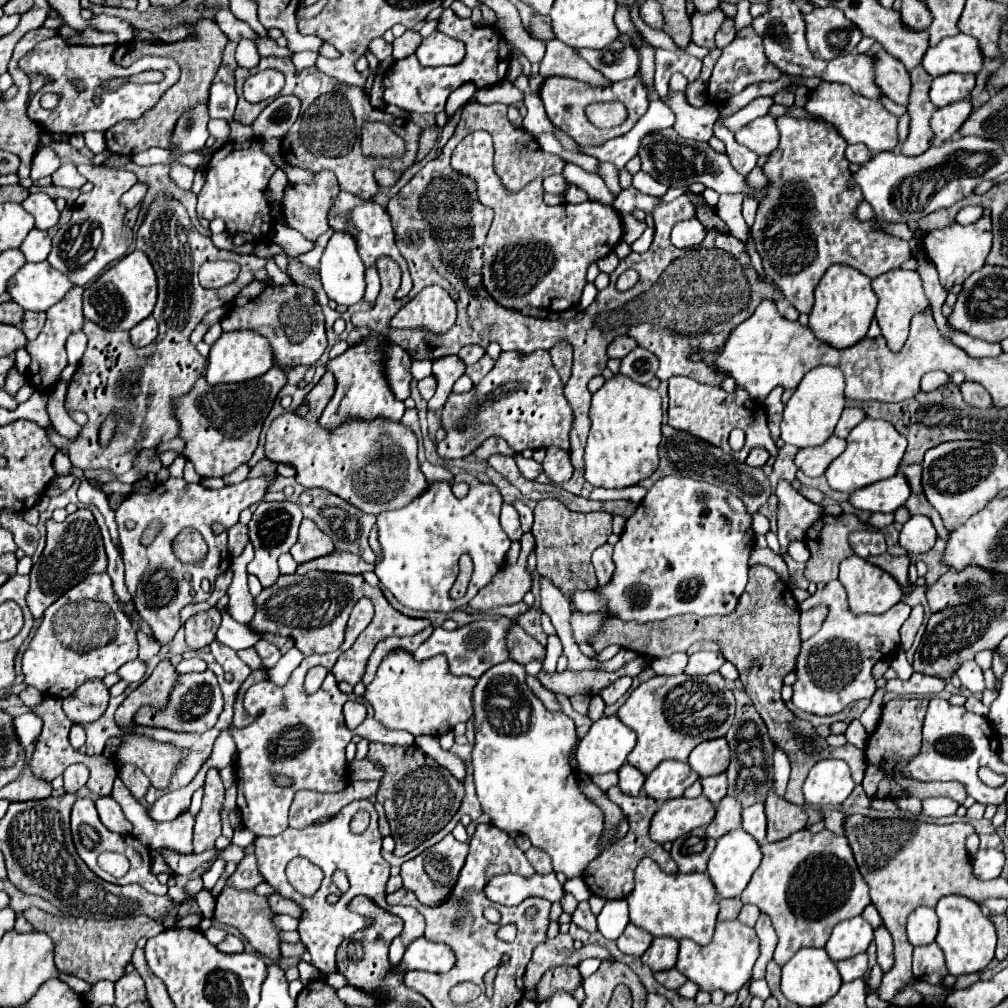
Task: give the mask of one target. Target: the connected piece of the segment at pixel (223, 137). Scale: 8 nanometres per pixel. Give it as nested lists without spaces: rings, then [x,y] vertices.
[[[210,119],[208,121],[208,131],[210,131],[210,135],[214,135],[220,141],[220,145],[224,145],[228,141],[228,121]]]

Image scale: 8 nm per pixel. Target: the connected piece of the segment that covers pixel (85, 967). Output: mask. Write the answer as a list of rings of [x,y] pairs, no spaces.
[[[30,907],[22,911],[22,915],[34,925],[36,931],[44,931],[54,941],[54,963],[62,973],[76,975],[88,983],[96,983],[100,979],[118,981],[124,975],[124,965],[130,961],[136,943],[140,937],[158,935],[164,925],[146,915],[138,917],[122,917],[112,921],[94,921],[84,917],[58,917],[50,915],[38,907]]]

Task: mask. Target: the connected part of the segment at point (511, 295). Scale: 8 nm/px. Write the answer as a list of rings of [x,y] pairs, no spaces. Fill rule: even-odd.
[[[486,131],[466,135],[452,153],[452,167],[478,183],[478,201],[494,210],[494,221],[484,243],[482,279],[486,291],[500,305],[518,311],[528,305],[558,313],[576,307],[586,285],[586,267],[608,255],[622,237],[620,215],[598,201],[550,207],[544,203],[540,177],[522,191],[510,193],[494,173],[492,157],[492,137]]]

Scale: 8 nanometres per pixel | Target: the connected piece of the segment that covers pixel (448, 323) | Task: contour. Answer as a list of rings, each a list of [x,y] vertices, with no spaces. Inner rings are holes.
[[[432,285],[424,287],[414,301],[406,303],[392,319],[392,327],[426,327],[434,333],[444,333],[454,325],[456,303],[452,297]]]

